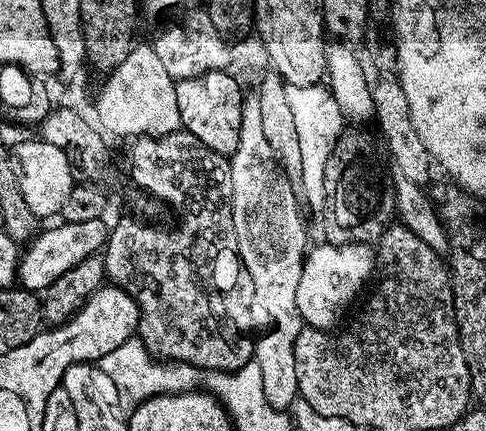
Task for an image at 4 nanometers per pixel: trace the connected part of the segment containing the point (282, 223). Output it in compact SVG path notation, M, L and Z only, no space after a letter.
M255 92L248 93L243 99L243 111L241 112L241 140L237 144L237 148L229 156L231 164L231 192L229 195L229 205L231 207L231 223L233 224L233 232L237 240L237 248L239 250L239 259L243 261L243 268L249 272L249 280L253 280L253 304L251 311L253 312L253 330L257 337L254 339L255 352L253 361L261 364L261 385L265 387L265 400L269 400L269 404L273 404L273 408L278 410L287 410L294 404L296 398L299 397L299 381L297 380L297 368L295 367L295 341L299 335L299 331L304 329L305 323L303 317L299 315L297 308L297 284L301 277L304 257L309 250L307 244L307 230L303 227L303 214L299 211L300 199L297 193L290 187L289 180L283 171L282 164L276 157L276 153L265 140L264 129L261 128L260 105L258 104L258 96Z

